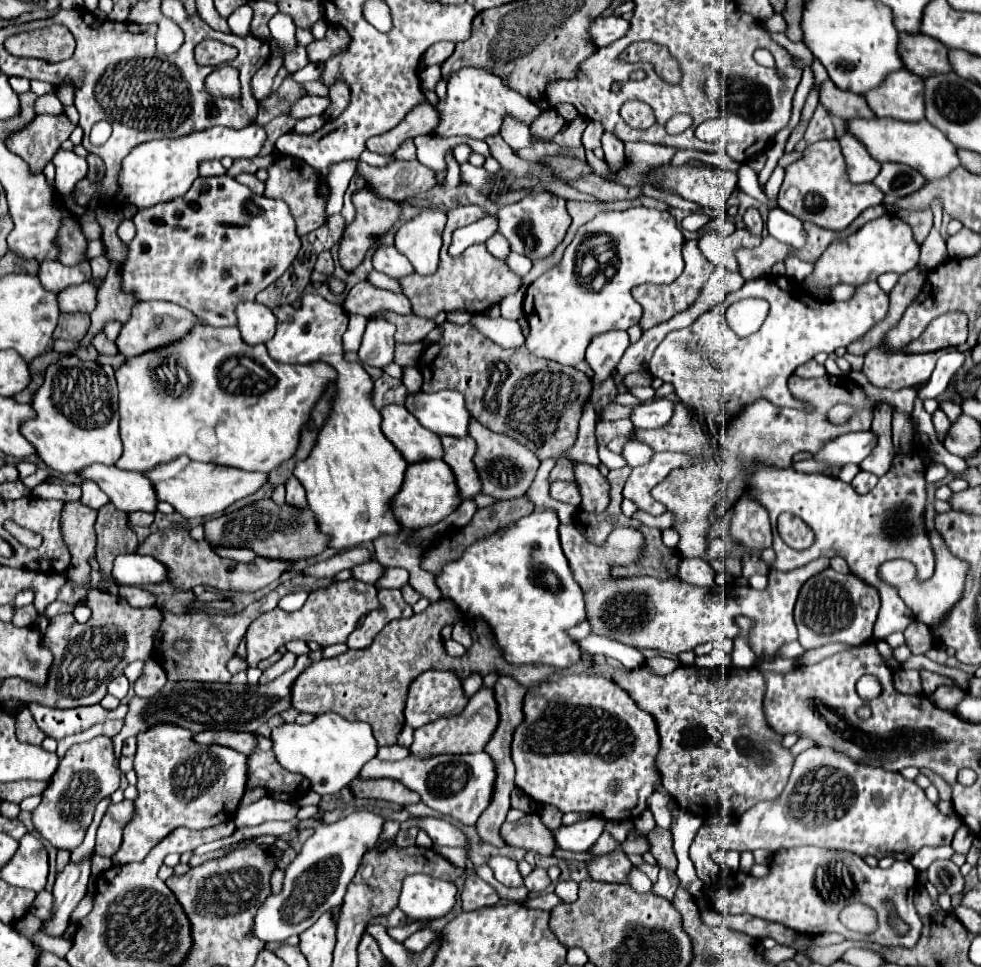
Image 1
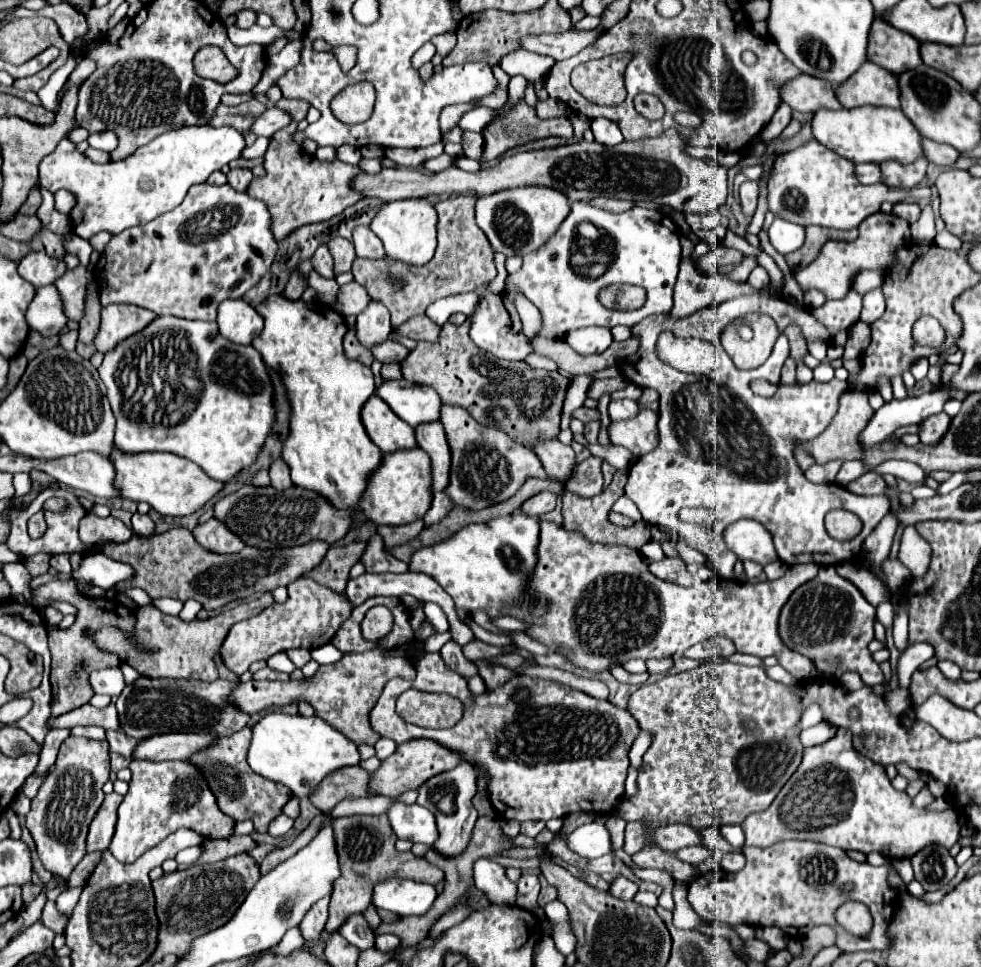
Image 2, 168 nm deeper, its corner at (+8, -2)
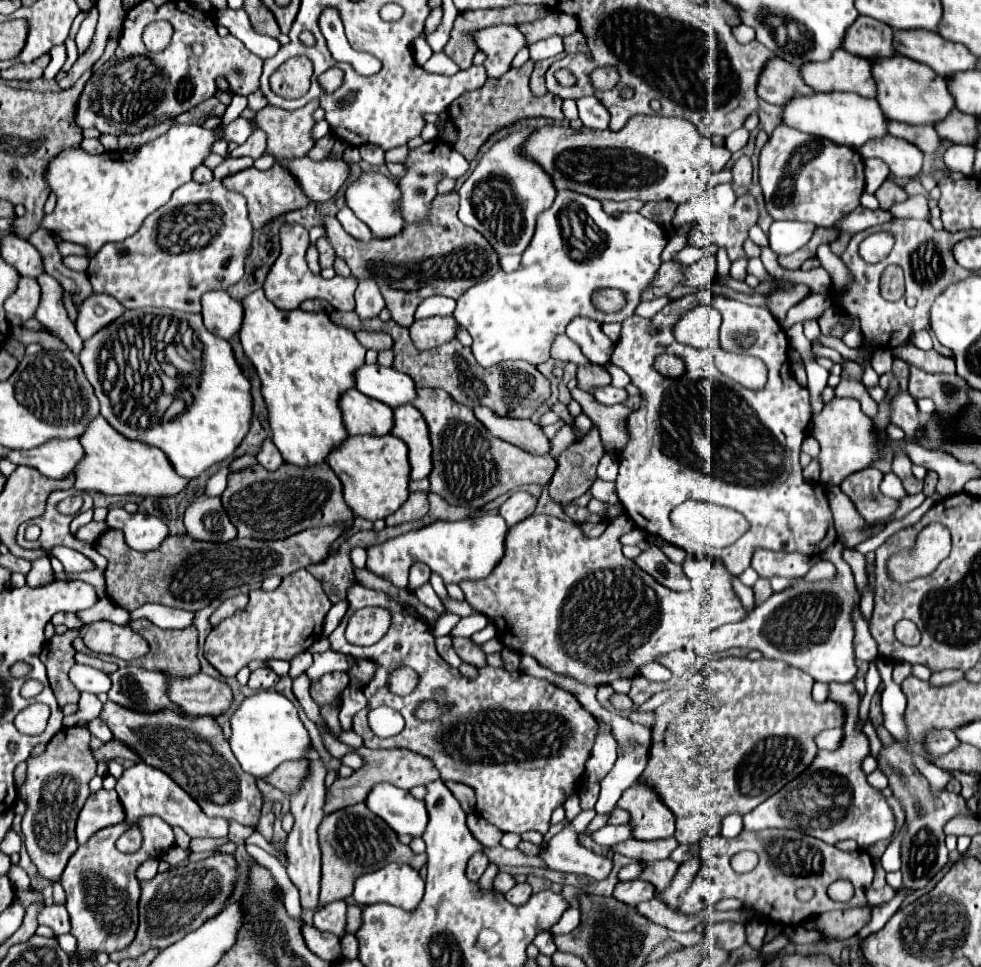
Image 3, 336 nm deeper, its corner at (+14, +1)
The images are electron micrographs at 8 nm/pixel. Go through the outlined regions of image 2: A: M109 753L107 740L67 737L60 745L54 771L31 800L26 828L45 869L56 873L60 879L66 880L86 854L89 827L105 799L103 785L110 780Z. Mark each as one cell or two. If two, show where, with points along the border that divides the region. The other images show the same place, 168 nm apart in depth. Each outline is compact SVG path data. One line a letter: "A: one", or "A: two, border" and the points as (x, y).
A: one

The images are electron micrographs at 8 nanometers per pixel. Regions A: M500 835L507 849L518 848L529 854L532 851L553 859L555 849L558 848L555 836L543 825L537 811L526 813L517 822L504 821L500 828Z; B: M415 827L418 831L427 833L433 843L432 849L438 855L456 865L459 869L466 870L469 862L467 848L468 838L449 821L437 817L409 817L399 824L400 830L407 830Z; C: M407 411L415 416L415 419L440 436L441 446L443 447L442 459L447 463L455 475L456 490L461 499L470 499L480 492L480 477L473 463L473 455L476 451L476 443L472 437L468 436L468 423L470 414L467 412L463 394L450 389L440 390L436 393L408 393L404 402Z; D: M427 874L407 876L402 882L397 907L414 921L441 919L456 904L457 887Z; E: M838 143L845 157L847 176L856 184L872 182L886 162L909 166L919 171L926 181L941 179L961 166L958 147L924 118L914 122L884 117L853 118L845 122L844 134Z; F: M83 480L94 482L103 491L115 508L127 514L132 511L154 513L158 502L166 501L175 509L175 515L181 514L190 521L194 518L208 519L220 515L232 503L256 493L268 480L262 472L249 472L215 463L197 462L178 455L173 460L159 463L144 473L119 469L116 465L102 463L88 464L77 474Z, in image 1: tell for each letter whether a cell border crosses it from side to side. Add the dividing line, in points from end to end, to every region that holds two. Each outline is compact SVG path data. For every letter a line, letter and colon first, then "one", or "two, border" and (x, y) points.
A: one
B: two, border (433, 846), (459, 846), (466, 849)
C: two, border (440, 436), (443, 434), (467, 436)
D: one
E: two, border (844, 134), (852, 135), (881, 163)
F: two, border (144, 473), (152, 487), (158, 501)

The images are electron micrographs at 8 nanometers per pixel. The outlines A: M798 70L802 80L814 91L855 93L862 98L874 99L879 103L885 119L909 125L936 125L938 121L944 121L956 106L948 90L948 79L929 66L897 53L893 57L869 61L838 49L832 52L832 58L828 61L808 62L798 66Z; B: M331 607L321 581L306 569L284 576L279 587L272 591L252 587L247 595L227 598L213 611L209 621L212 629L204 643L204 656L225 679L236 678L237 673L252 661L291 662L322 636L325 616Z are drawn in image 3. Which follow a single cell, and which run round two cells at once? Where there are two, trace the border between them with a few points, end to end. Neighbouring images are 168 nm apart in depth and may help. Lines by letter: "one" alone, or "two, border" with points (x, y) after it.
A: two, border (871, 61), (871, 74), (875, 82), (876, 91), (874, 99)
B: two, border (247, 595), (247, 602), (242, 609), (225, 617), (212, 627)

